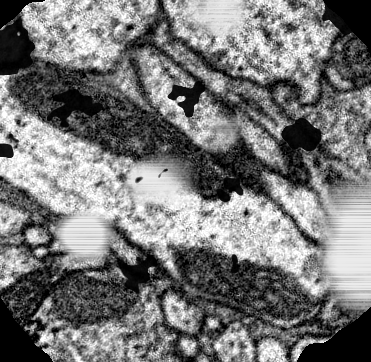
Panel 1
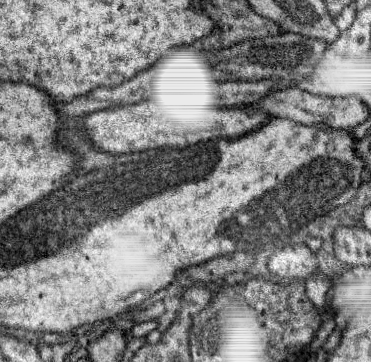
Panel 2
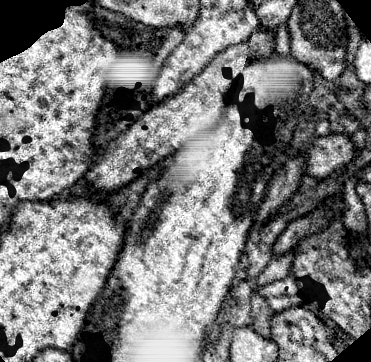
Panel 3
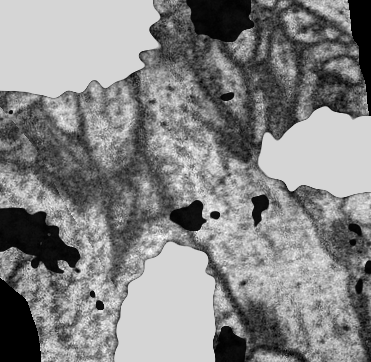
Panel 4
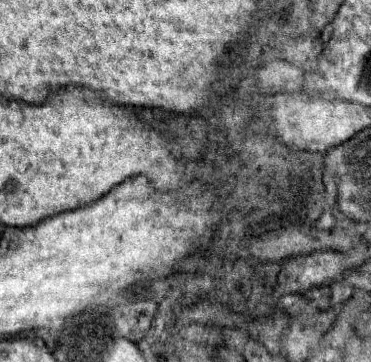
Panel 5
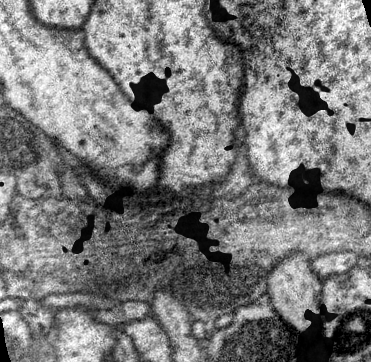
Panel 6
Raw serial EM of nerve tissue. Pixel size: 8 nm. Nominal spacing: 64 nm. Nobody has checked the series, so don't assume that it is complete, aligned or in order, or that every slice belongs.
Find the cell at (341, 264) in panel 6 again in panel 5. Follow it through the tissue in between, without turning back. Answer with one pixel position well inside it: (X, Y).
(305, 52)

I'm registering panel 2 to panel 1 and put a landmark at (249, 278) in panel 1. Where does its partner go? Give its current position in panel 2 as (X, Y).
(301, 190)

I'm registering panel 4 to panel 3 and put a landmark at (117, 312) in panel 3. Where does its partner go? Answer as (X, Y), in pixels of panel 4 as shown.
(247, 288)

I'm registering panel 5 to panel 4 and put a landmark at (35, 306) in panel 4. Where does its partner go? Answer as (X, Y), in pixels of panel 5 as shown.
(101, 5)

